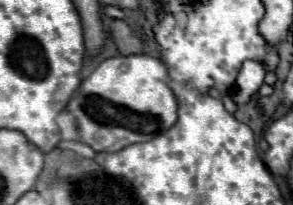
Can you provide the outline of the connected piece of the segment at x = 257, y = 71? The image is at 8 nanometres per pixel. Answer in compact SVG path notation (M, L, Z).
M248 59L240 69L240 79L236 79L234 83L232 99L236 101L236 105L252 101L252 97L258 93L260 85L264 83L264 77L266 77L266 65L262 61Z

